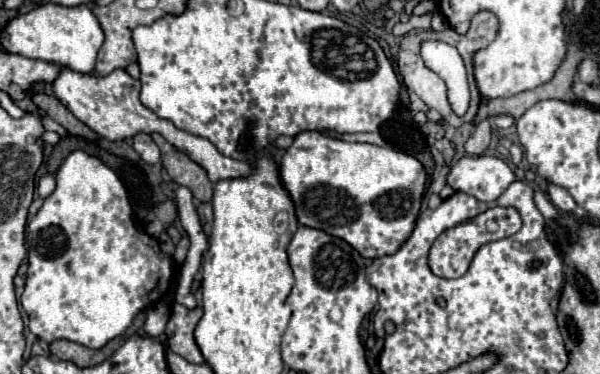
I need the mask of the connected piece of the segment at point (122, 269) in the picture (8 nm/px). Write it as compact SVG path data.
M82 150L72 152L62 162L56 174L56 190L44 200L40 212L34 216L34 220L30 220L28 230L28 272L20 304L30 318L30 332L46 344L66 338L86 348L102 348L108 340L124 334L134 318L148 306L154 306L170 286L174 268L172 256L160 248L160 242L154 236L140 230L136 232L132 206L124 184L112 168Z

